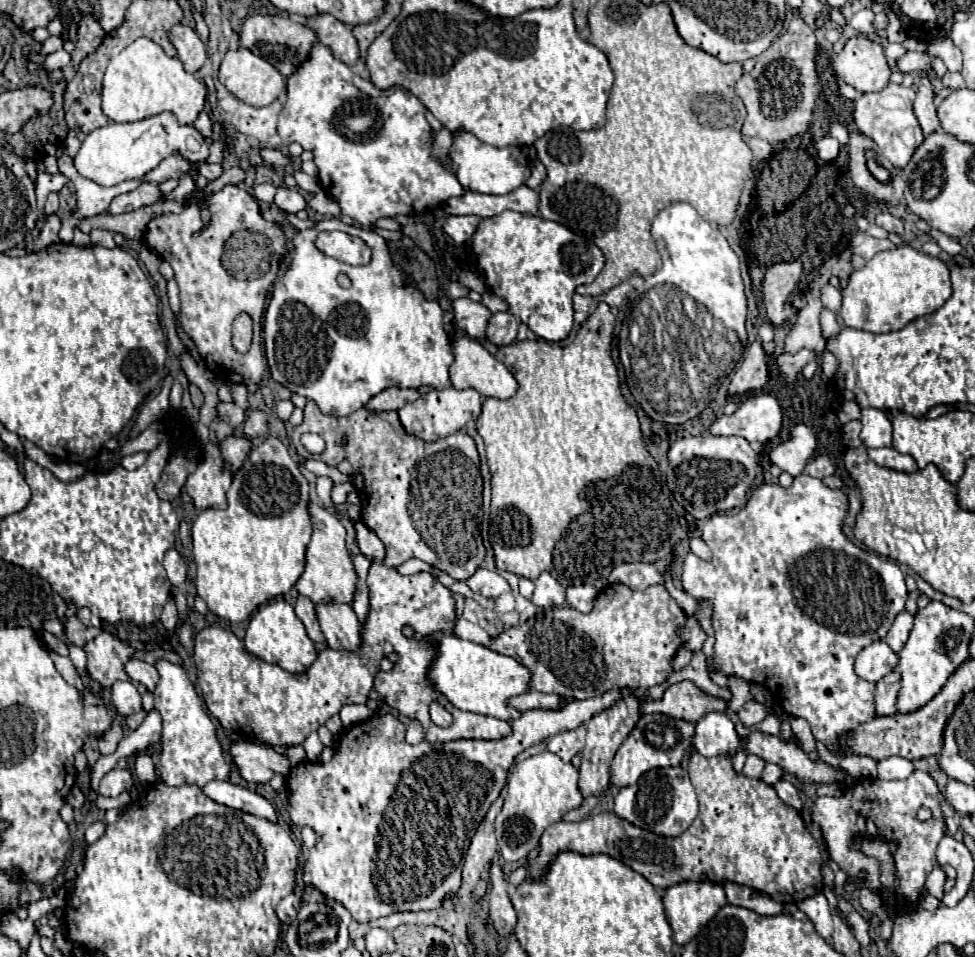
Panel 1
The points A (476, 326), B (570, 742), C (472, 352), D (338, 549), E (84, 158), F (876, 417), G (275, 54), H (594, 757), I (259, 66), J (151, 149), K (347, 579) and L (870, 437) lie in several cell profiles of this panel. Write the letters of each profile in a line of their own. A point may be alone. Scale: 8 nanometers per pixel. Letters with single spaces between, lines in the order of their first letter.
A
B
C
D K
E J
F L
G
H
I

